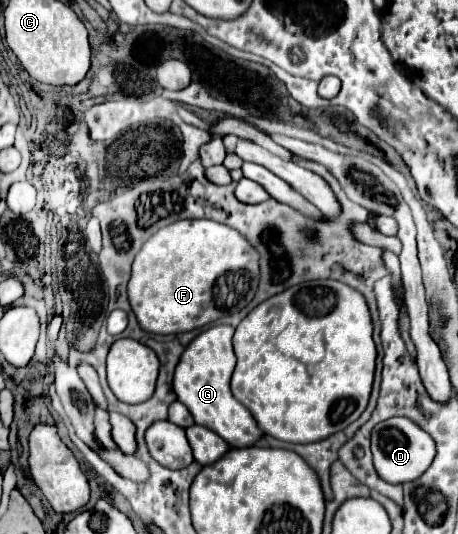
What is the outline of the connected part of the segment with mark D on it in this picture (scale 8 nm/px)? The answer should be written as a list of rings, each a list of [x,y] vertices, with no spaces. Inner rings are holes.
[[[389,418],[377,424],[371,432],[371,450],[377,474],[389,484],[405,484],[417,480],[431,466],[437,454],[435,440],[409,418]]]

